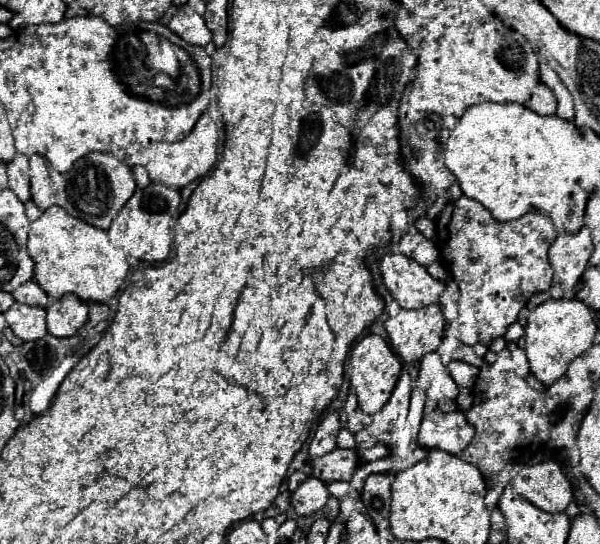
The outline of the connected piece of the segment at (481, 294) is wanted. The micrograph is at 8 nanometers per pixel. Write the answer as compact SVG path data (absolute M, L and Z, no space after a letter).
M462 195L458 199L452 199L442 209L440 217L436 221L436 249L442 259L442 263L452 273L452 279L458 287L458 315L452 319L452 337L466 345L484 343L490 345L492 339L502 337L504 331L516 321L518 311L526 305L526 301L542 289L548 289L554 279L554 269L546 259L546 249L558 235L556 225L538 209L530 209L520 219L514 221L496 221L492 215L484 215L484 207Z

